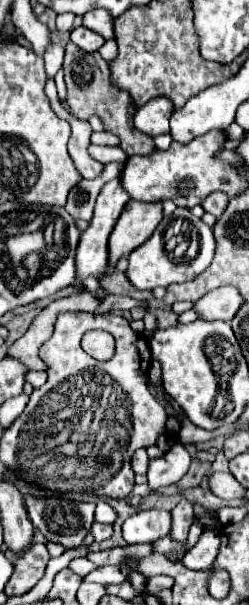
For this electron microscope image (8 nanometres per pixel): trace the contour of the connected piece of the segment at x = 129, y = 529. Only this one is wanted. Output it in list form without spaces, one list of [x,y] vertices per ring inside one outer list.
[[[152,508],[130,516],[122,526],[122,536],[128,544],[142,544],[168,536],[170,528],[172,528],[172,514],[168,510]]]

